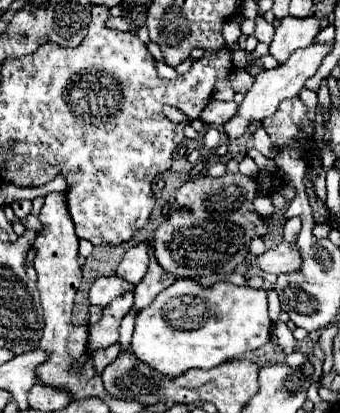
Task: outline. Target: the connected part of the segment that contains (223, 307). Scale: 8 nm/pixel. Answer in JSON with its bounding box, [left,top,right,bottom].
[131,279,271,377]

